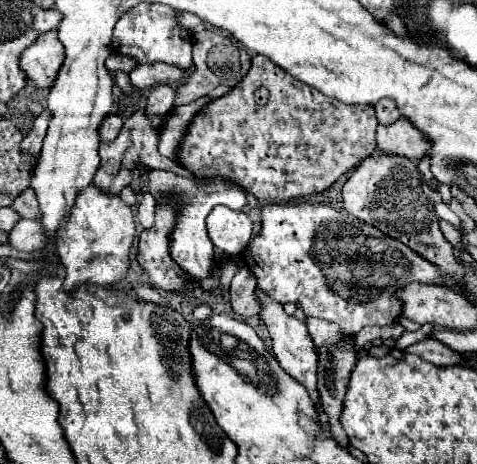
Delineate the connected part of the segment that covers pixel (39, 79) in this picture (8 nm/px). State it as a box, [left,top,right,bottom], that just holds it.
[19,30,65,88]

